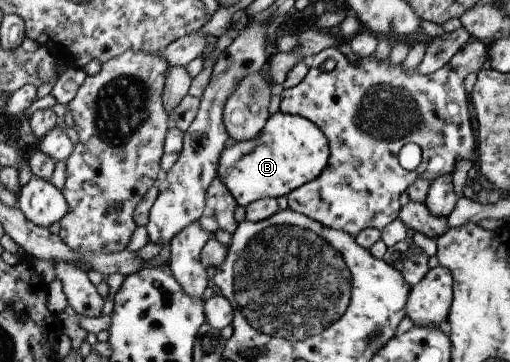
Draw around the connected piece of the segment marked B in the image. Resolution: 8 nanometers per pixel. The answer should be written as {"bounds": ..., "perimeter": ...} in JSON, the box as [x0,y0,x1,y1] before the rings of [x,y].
{"bounds":[218,111,330,207],"perimeter":[[[280,111],[272,114],[262,133],[253,140],[231,143],[223,149],[219,159],[218,179],[230,190],[237,205],[246,207],[262,198],[277,198],[316,179],[326,169],[330,159],[330,148],[324,132],[310,120],[302,116],[285,114]]]}

